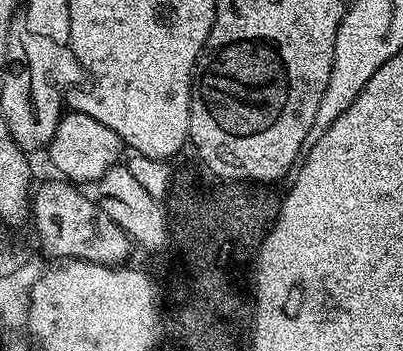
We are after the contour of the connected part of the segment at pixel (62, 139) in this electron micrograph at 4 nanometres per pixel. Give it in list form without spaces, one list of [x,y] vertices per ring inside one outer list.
[[[68,111],[59,117],[59,125],[53,134],[50,144],[45,149],[45,155],[51,159],[51,164],[56,168],[62,179],[76,185],[94,185],[113,165],[120,163],[119,156],[125,152],[123,139],[109,126],[101,126],[97,118],[89,118],[89,114]]]

